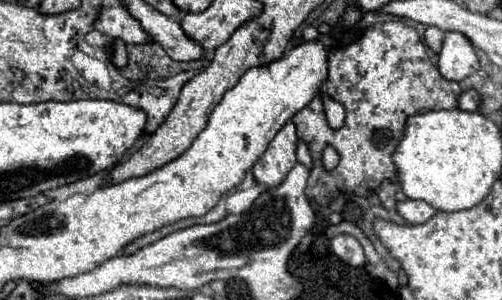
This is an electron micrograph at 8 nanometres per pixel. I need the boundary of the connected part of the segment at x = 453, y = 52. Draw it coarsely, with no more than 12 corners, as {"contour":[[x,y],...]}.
{"contour":[[445,32],[437,68],[461,82],[479,70],[463,34]]}

